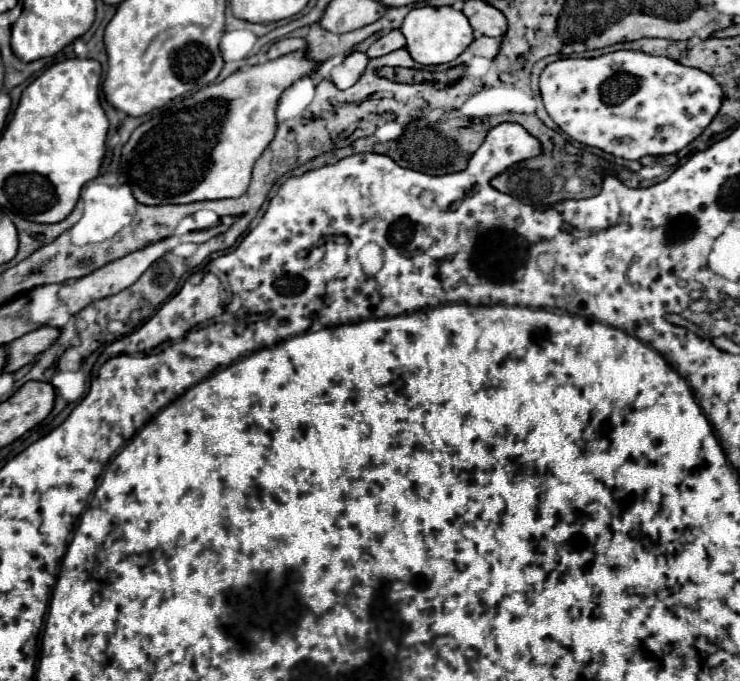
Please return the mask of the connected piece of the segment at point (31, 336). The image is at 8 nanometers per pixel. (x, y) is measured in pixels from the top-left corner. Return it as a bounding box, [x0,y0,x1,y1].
[5,325,61,371]

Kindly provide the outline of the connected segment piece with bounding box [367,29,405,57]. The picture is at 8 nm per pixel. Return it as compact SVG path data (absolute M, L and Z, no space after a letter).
M393 29L387 35L383 35L379 41L375 41L367 49L367 55L369 57L381 57L381 55L387 55L387 53L391 53L395 49L401 49L401 47L405 47L405 37L399 29Z

